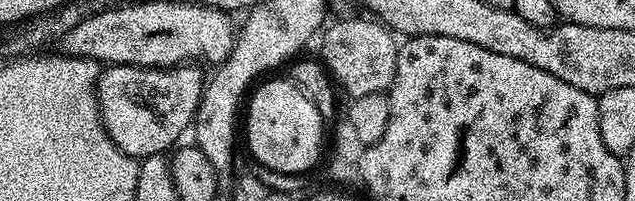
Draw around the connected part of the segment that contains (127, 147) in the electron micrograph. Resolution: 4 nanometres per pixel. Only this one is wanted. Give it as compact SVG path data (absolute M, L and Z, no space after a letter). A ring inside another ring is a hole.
M116 63L107 66L98 76L98 110L102 113L102 124L108 137L112 137L112 141L125 155L131 155L139 161L153 155L166 155L179 142L177 139L185 131L187 134L191 130L194 115L202 100L204 75L202 79L201 69L198 65L133 67Z

